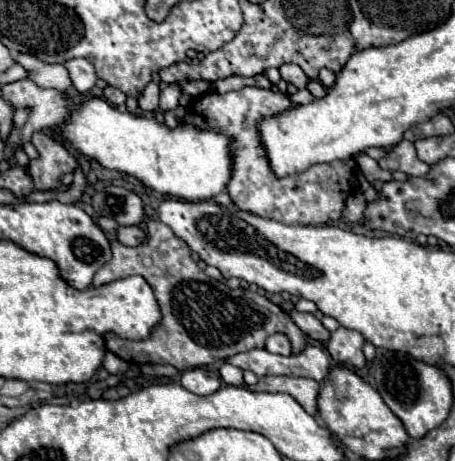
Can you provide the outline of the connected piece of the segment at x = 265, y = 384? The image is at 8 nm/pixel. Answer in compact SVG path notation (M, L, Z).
M263 376L259 384L250 386L251 392L283 392L293 396L311 416L317 416L317 394L319 394L319 384L311 378L303 376Z

